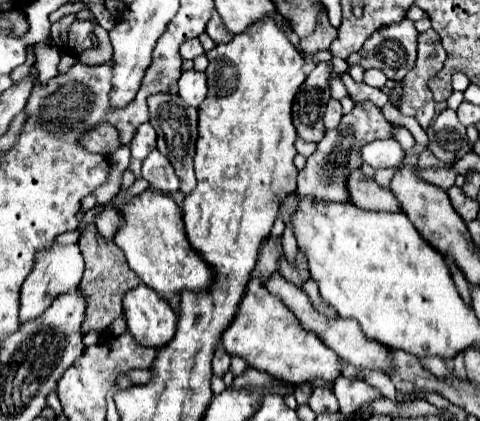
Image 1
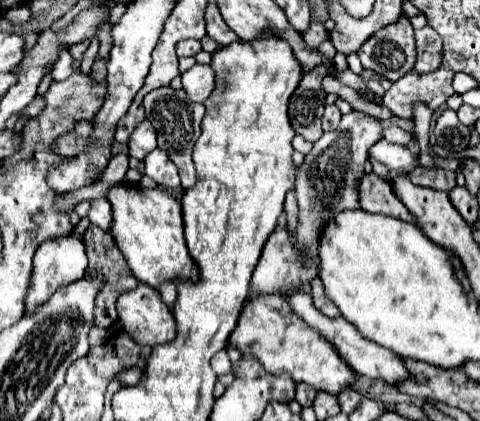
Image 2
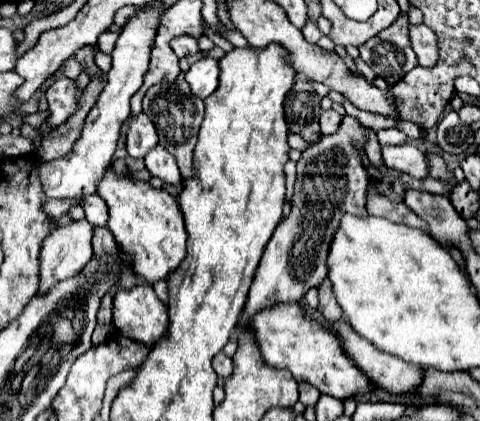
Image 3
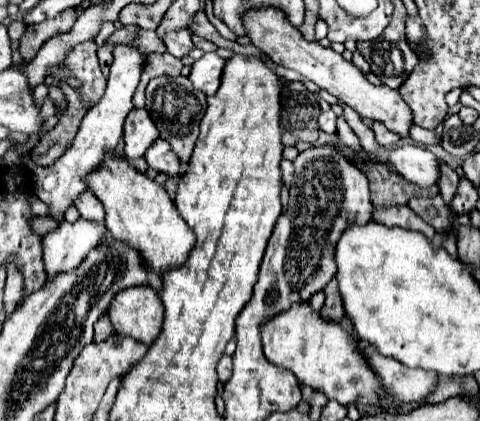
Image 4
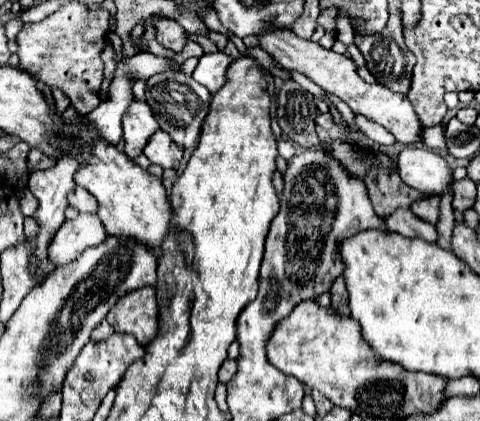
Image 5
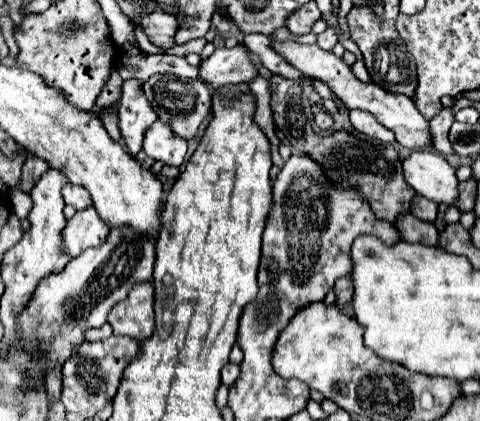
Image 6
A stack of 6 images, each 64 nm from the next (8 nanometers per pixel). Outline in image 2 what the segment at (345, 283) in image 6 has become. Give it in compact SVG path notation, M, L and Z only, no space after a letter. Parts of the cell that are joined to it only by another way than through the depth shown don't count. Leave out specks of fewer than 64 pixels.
M316 278L316 280L312 280L310 286L312 286L312 300L314 300L314 306L316 306L322 314L326 314L328 318L338 318L338 316L340 316L340 310L326 298L322 280Z

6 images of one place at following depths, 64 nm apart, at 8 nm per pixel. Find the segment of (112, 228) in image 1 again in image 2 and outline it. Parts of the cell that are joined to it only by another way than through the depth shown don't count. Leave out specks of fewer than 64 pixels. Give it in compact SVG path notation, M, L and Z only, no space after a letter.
M96 198L90 200L90 210L88 210L88 220L104 230L110 230L112 224L112 208L106 198Z

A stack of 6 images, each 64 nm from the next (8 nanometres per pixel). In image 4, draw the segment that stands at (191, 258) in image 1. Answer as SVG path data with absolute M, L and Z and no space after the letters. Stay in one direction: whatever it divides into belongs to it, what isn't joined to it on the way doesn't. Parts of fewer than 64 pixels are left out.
M114 152L108 156L110 158L104 158L94 172L84 176L88 190L94 192L94 196L104 204L104 224L108 232L114 236L114 240L136 248L144 262L158 274L162 274L164 268L184 264L196 243L196 236L176 212L176 206L164 186L138 172Z

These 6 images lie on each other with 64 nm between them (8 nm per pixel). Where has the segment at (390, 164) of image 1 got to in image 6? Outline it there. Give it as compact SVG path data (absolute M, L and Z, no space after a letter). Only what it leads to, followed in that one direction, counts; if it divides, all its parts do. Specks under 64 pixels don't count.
M414 150L404 158L404 178L408 184L424 198L456 206L458 198L458 178L456 170L446 162L446 158L434 150Z

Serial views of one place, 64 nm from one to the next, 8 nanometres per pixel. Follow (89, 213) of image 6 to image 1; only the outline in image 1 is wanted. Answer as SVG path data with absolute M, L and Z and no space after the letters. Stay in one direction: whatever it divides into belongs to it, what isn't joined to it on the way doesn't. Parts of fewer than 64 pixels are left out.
M50 244L48 248L40 250L36 254L34 268L22 286L20 322L40 316L58 294L64 294L64 292L76 288L82 280L82 272L84 272L84 258L82 258L78 244L68 244L68 246L66 244Z

